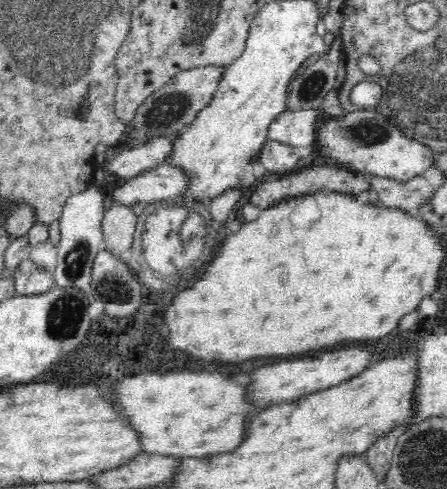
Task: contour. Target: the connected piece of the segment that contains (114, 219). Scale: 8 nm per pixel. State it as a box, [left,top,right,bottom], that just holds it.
[100,205,137,255]

